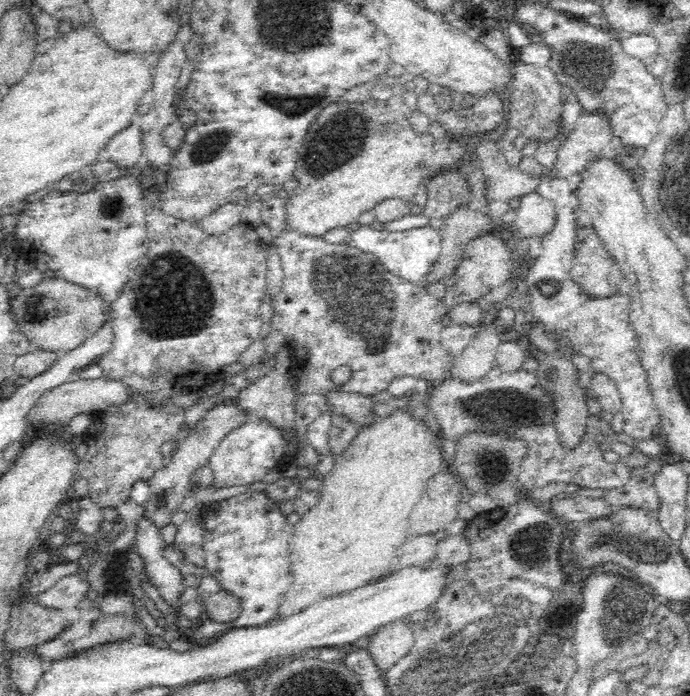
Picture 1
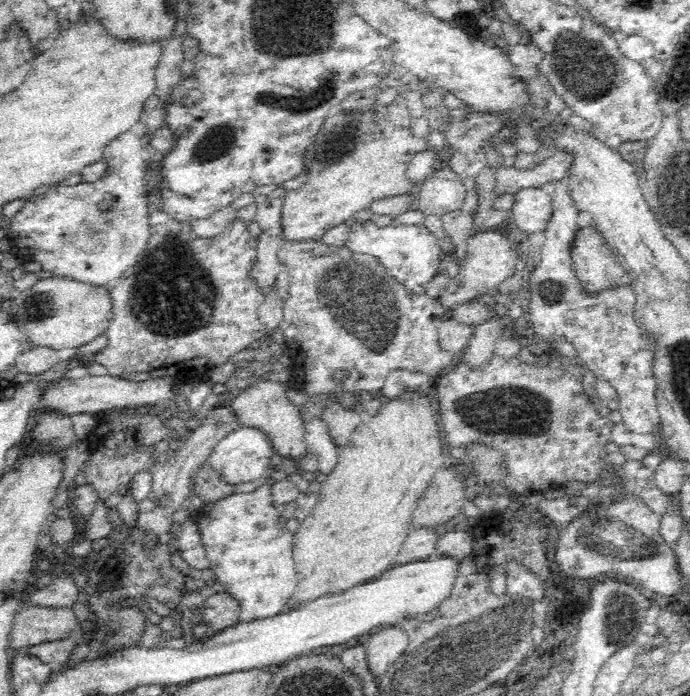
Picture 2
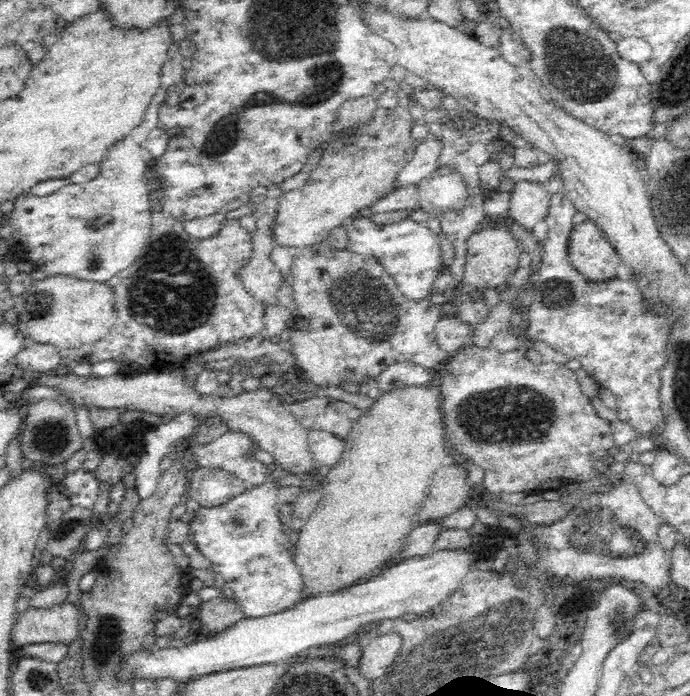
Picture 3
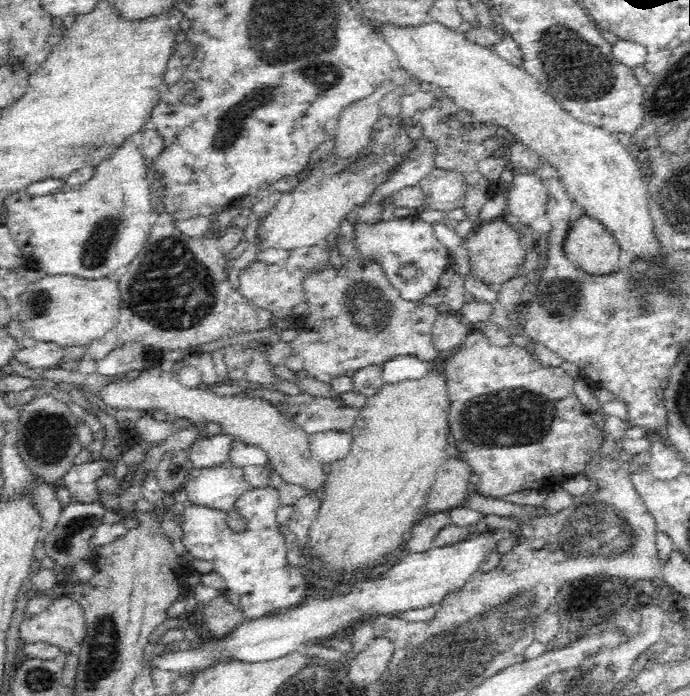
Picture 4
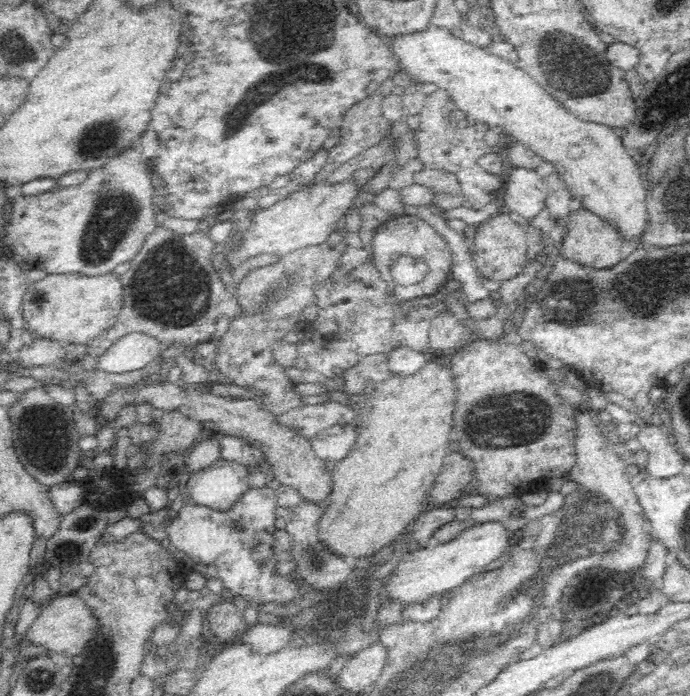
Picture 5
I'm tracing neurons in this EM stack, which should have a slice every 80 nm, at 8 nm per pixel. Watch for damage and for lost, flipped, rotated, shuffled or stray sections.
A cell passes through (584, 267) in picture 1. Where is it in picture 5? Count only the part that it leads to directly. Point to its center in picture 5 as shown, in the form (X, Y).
(589, 241)

